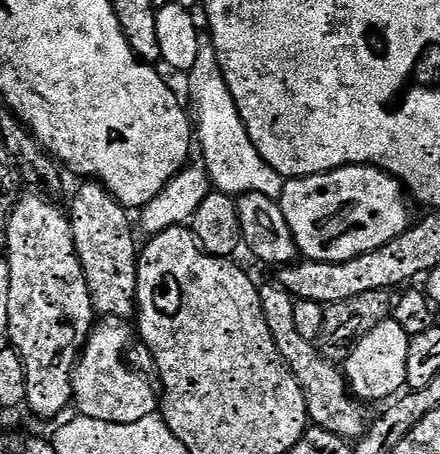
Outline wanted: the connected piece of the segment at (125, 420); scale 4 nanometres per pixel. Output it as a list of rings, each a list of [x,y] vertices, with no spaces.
[[[104,318],[88,336],[88,342],[80,351],[80,358],[72,373],[72,400],[83,417],[106,420],[110,424],[134,424],[134,420],[146,420],[146,416],[158,410],[158,390],[151,386],[136,370],[124,363],[124,349],[128,346],[128,325],[122,318]]]

